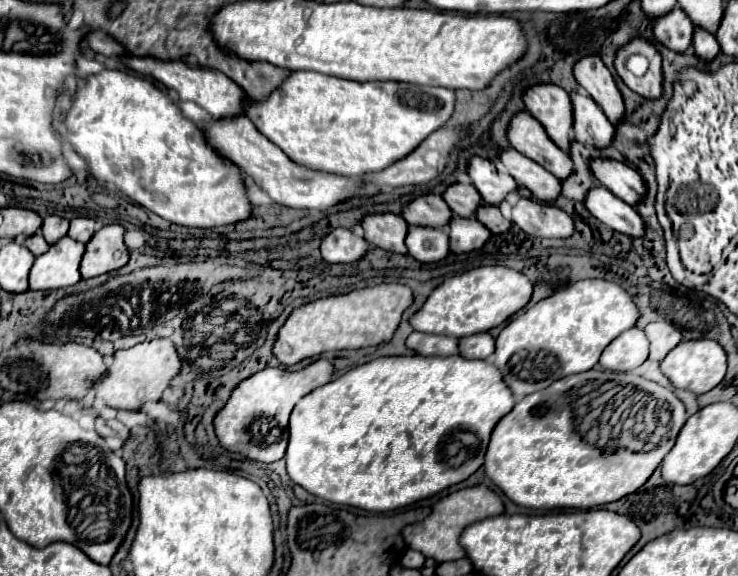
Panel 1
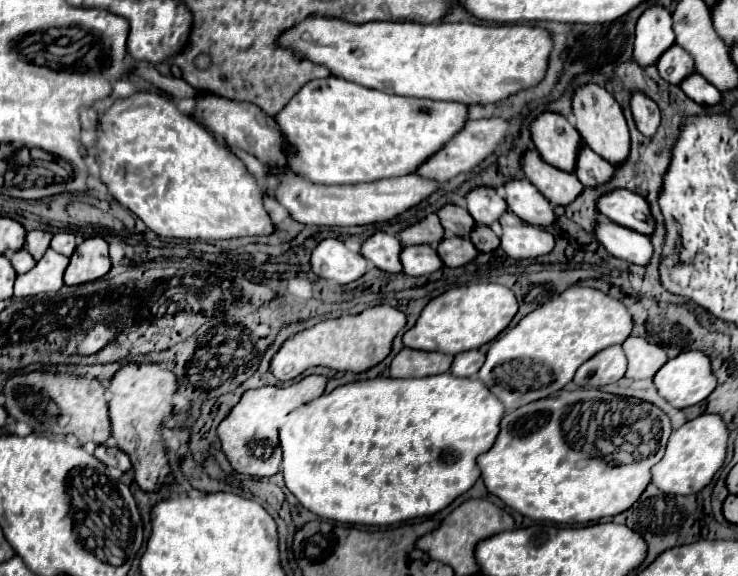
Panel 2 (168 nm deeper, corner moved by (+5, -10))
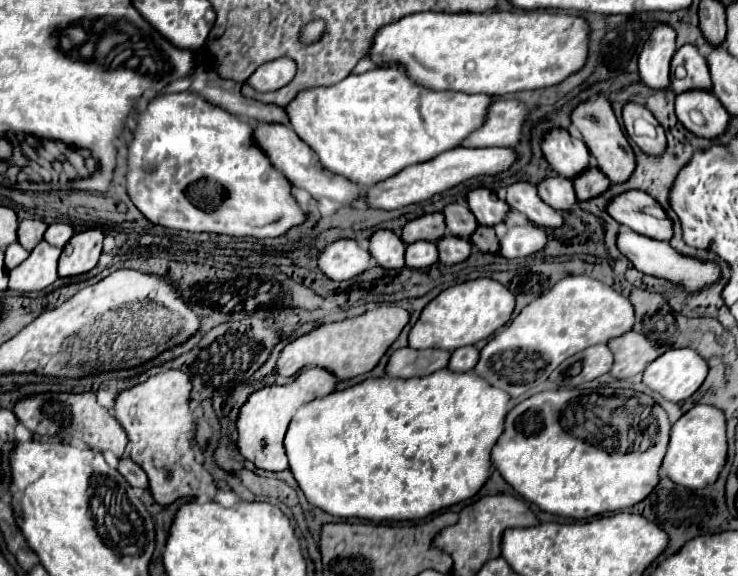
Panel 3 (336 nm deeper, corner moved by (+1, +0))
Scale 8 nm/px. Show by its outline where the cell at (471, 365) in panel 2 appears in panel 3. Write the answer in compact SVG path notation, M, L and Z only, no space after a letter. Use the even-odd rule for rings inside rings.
M475 345L469 347L459 347L451 353L449 369L453 371L471 371L479 361L479 349Z

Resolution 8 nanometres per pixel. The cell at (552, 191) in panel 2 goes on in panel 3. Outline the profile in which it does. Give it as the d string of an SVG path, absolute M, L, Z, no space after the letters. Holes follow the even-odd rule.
M553 175L549 179L543 179L539 185L539 197L551 205L553 209L559 209L559 211L567 211L567 209L573 209L575 203L577 203L577 197L575 197L575 189L573 189L573 181L567 179L567 177L561 177L561 175Z

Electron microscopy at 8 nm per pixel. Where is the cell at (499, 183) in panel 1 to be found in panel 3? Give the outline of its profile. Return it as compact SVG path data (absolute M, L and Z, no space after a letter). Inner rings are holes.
M477 187L467 195L467 203L469 209L473 211L473 215L477 217L479 225L497 225L503 221L505 213L509 211L507 203L501 201L491 189L485 187Z

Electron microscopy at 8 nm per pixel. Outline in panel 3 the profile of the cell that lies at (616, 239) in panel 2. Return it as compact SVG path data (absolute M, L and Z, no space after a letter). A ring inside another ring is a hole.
M623 229L617 235L617 247L631 261L631 265L635 269L639 269L639 271L643 271L647 275L669 279L671 283L679 283L679 285L683 285L689 291L699 291L699 289L703 289L705 285L713 283L719 277L719 267L715 263L703 263L703 261L697 261L697 259L683 257L675 249L671 249L669 243L639 235L639 233L629 231L629 229Z

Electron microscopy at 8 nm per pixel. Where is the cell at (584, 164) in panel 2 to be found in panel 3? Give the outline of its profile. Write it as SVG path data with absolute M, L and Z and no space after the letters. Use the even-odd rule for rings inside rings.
M589 167L583 173L579 173L577 177L573 177L573 185L575 185L577 199L585 201L585 199L593 199L593 197L601 195L603 191L607 191L611 181L599 167Z

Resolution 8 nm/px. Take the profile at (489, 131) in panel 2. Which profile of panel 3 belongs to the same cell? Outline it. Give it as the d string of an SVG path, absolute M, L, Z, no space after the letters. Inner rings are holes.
M495 101L489 105L485 123L473 131L461 147L507 147L513 149L521 137L527 107L521 101Z

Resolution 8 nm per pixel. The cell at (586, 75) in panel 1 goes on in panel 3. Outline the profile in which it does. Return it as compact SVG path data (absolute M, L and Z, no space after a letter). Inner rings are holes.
M597 95L595 99L587 99L587 101L579 103L571 113L571 121L579 129L591 155L595 157L597 167L603 169L603 173L611 179L611 183L621 183L621 181L625 181L625 177L631 177L631 173L635 169L635 155L633 155L633 149L629 145L629 137L625 135L625 129L621 127L619 119L613 111L613 103L605 95ZM589 115L599 117L601 123L589 121L587 119Z

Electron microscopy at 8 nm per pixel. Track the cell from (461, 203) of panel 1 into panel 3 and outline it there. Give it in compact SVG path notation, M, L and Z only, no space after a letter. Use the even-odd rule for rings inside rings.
M451 203L443 209L445 221L447 221L447 229L457 235L457 237L469 237L475 229L477 229L477 219L471 213L469 207L459 205L459 203Z

